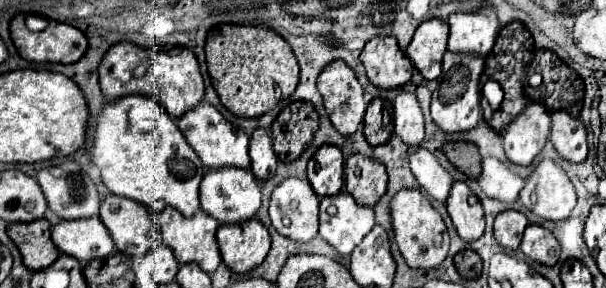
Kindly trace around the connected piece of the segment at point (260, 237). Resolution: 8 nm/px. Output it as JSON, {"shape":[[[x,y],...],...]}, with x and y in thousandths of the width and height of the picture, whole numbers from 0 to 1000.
{"shape":[[[424,757],[391,778],[365,778],[358,792],[358,840],[368,910],[388,944],[408,944],[427,924],[447,861],[444,799]]]}

